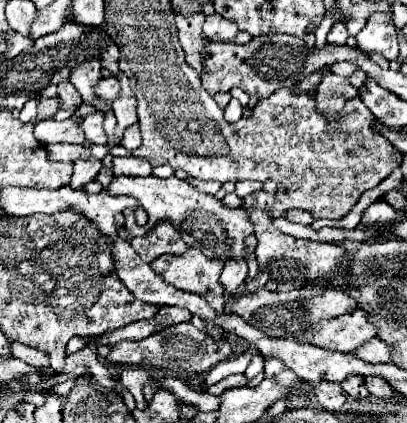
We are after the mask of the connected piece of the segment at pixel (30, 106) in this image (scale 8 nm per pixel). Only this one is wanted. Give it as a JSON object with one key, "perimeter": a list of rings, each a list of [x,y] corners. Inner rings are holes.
{"perimeter":[[[32,98],[29,100],[23,109],[20,111],[19,119],[24,122],[28,123],[31,121],[35,121],[37,117],[37,98]]]}

